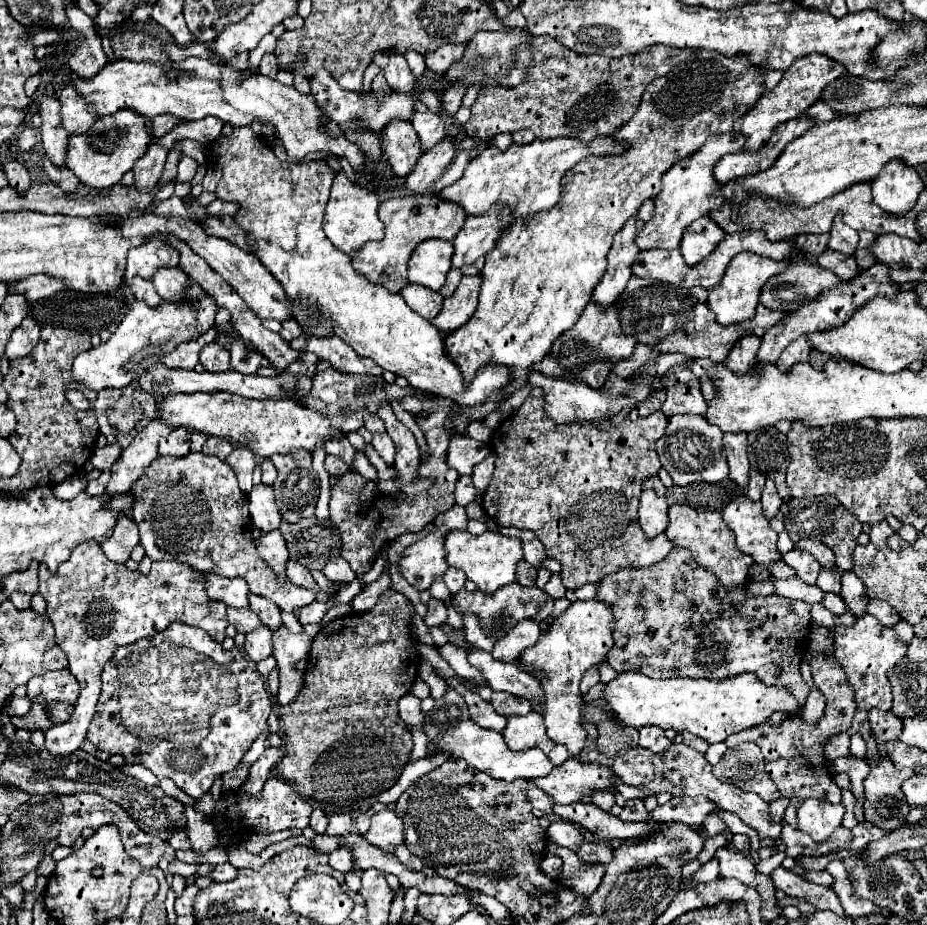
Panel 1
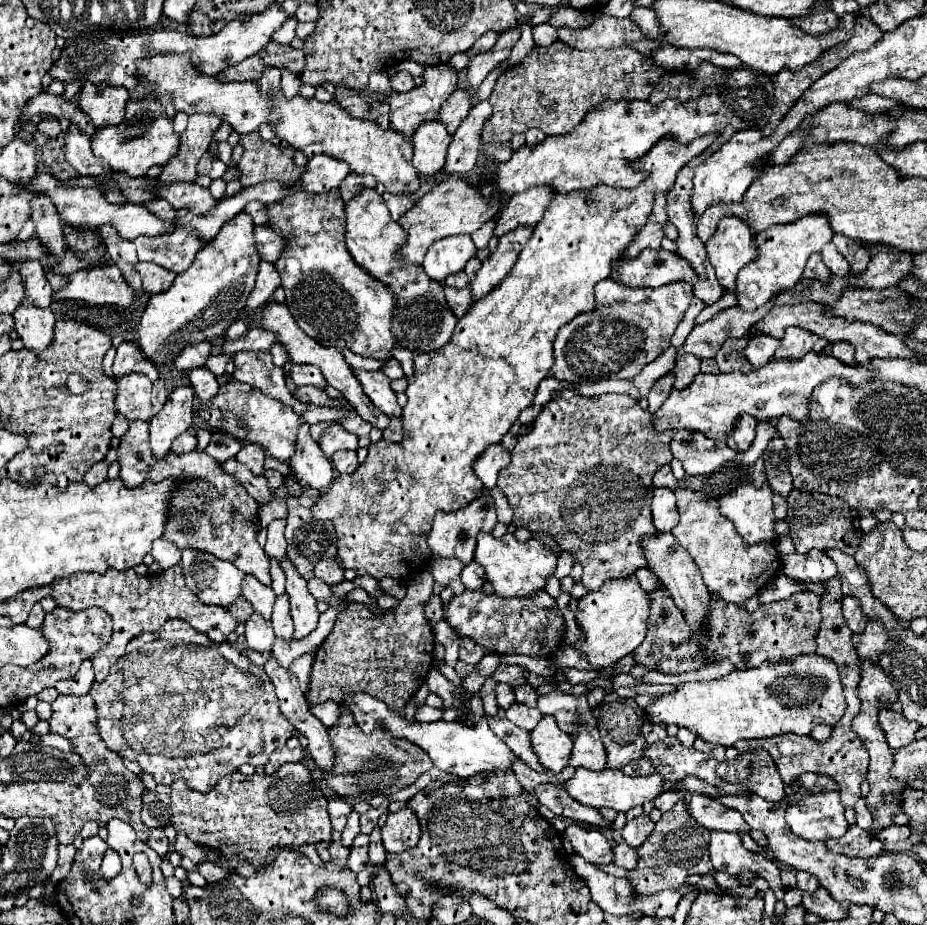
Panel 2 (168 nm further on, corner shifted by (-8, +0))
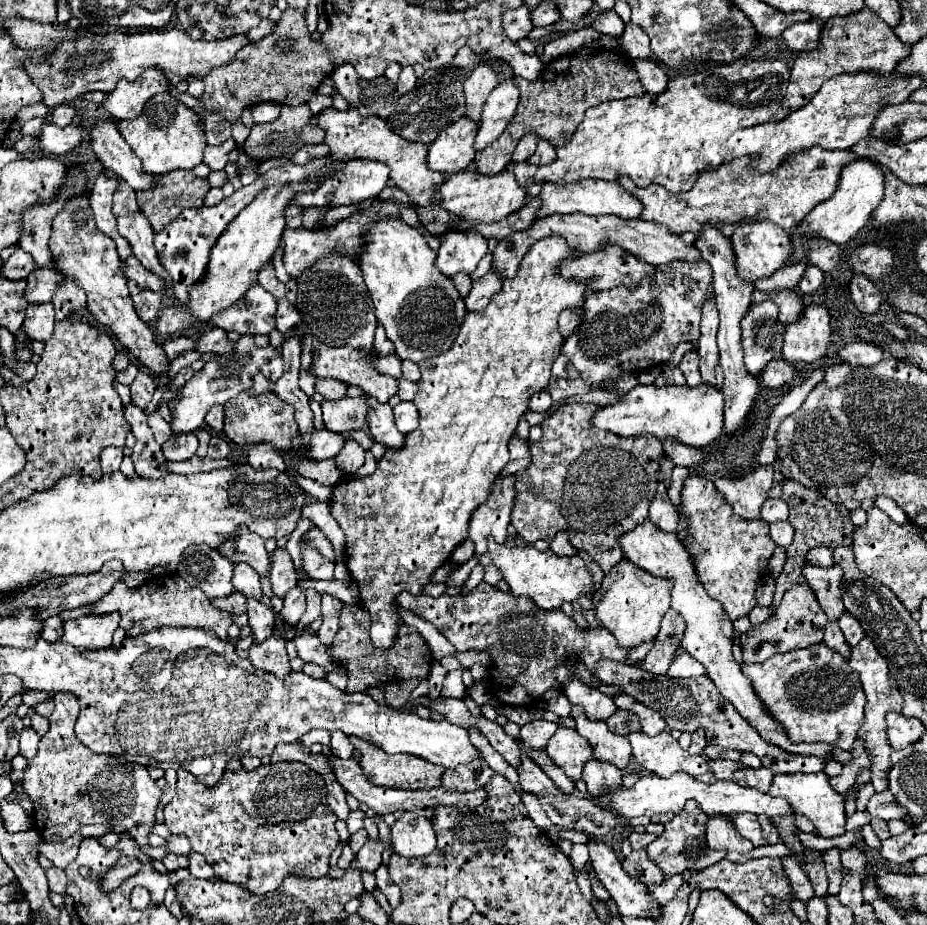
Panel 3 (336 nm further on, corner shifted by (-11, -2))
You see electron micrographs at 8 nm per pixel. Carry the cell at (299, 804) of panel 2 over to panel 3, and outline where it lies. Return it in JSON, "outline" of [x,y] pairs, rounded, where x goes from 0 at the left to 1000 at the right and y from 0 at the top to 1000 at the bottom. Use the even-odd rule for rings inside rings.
{"outline":[[[260,823],[247,825],[238,844],[230,851],[213,846],[213,842],[195,831],[191,834],[191,853],[184,868],[178,870],[178,890],[187,903],[200,903],[208,920],[217,922],[241,952],[260,955],[275,968],[297,963],[307,946],[351,948],[355,944],[355,926],[366,914],[361,896],[364,881],[353,870],[353,853],[348,840],[327,825],[282,827],[275,834],[264,834]]]}

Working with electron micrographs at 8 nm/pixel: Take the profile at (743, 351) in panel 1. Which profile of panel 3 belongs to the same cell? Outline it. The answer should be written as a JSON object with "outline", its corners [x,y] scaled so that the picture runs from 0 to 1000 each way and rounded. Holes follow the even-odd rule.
{"outline":[[[819,328],[812,330],[808,334],[808,338],[804,341],[804,345],[799,347],[799,373],[804,379],[804,397],[808,403],[817,403],[819,399],[823,399],[832,388],[838,388],[843,384],[843,375],[845,375],[845,360],[840,356],[847,356],[847,351],[838,349],[838,347],[830,347],[838,343],[838,332],[834,332],[834,328]]]}

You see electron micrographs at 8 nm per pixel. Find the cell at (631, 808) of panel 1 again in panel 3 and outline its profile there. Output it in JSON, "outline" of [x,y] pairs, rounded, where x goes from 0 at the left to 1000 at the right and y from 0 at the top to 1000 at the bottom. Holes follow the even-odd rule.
{"outline":[[[681,901],[679,903],[679,909],[681,909],[681,916],[683,918],[696,918],[704,907],[707,907],[709,903],[704,903],[704,901]]]}

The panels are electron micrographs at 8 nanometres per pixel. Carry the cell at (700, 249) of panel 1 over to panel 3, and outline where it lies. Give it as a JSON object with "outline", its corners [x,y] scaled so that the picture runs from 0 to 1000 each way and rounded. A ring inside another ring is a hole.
{"outline":[[[830,239],[795,243],[789,254],[789,265],[791,265],[791,274],[793,274],[793,295],[799,304],[814,304],[825,297],[832,297],[834,293],[843,291],[853,278],[851,254]]]}

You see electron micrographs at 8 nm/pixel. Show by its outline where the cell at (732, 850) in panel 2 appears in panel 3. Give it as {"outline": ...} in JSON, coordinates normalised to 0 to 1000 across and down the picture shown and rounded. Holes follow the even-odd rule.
{"outline":[[[767,883],[763,890],[761,907],[765,918],[769,920],[795,920],[795,922],[806,922],[812,918],[812,911],[795,901],[795,896],[780,883]]]}

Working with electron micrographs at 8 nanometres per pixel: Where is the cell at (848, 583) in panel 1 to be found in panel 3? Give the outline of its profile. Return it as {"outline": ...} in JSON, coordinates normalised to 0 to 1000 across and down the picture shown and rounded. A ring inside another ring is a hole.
{"outline":[[[909,663],[909,665],[907,665],[907,669],[905,669],[905,678],[907,678],[912,691],[918,695],[918,699],[922,699],[922,697],[931,691],[931,686],[933,686],[929,674],[927,674],[918,663]]]}

